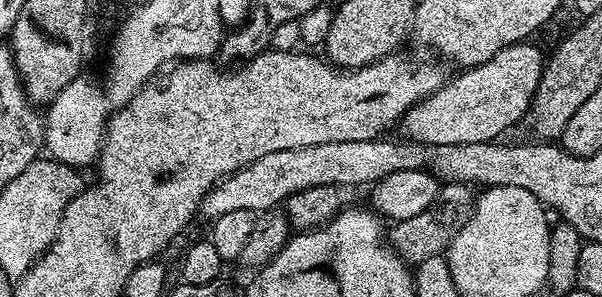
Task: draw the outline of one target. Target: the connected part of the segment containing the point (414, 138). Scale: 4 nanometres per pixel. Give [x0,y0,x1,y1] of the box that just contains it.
[398,41,546,147]

